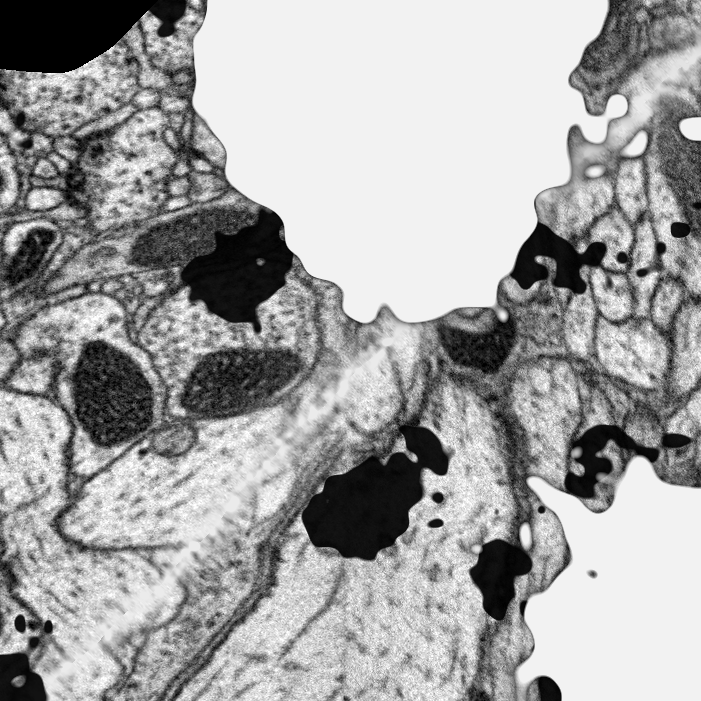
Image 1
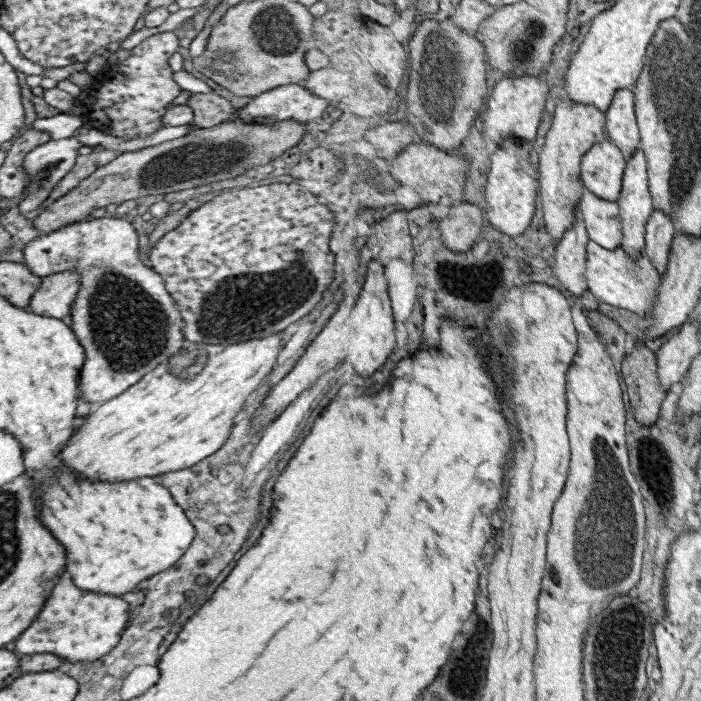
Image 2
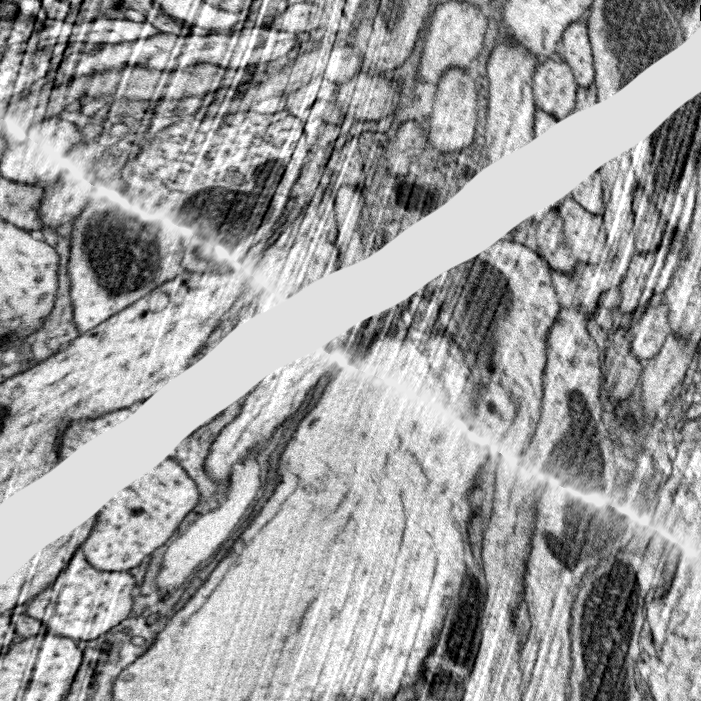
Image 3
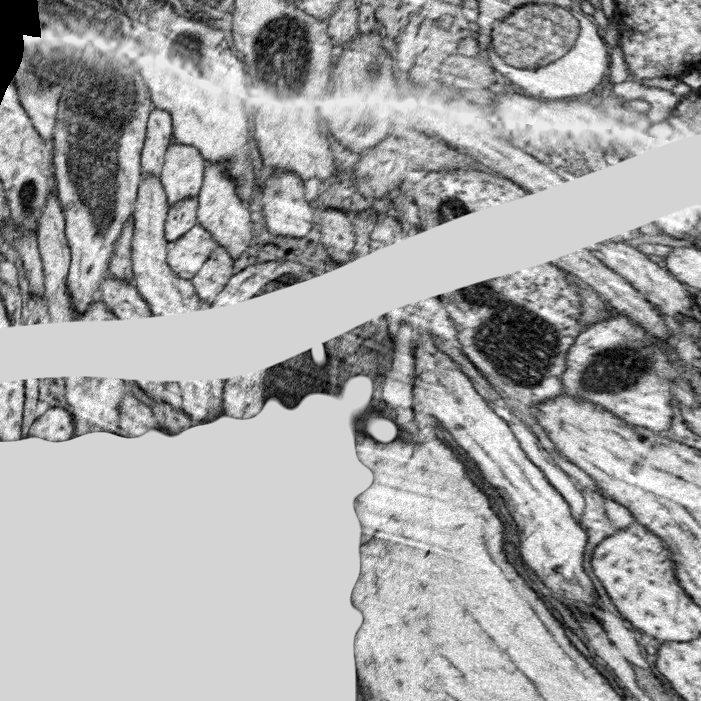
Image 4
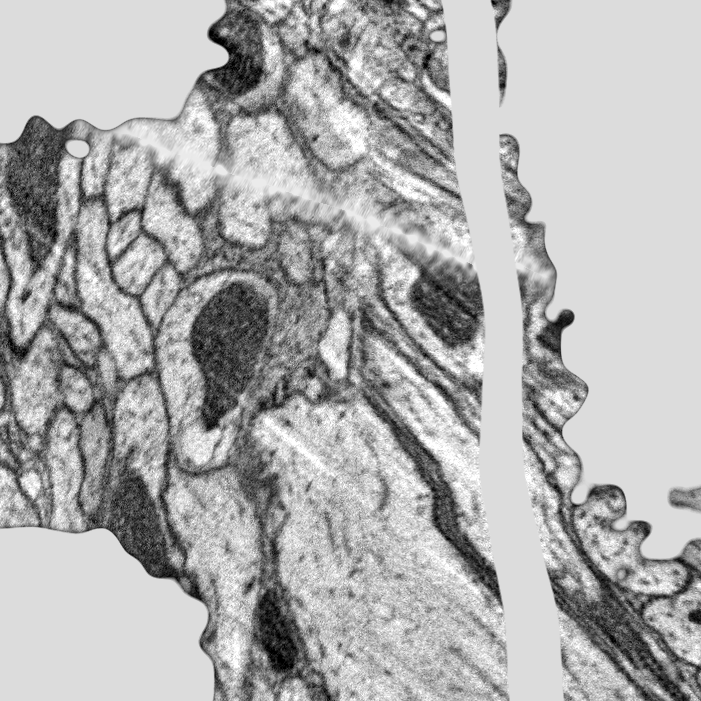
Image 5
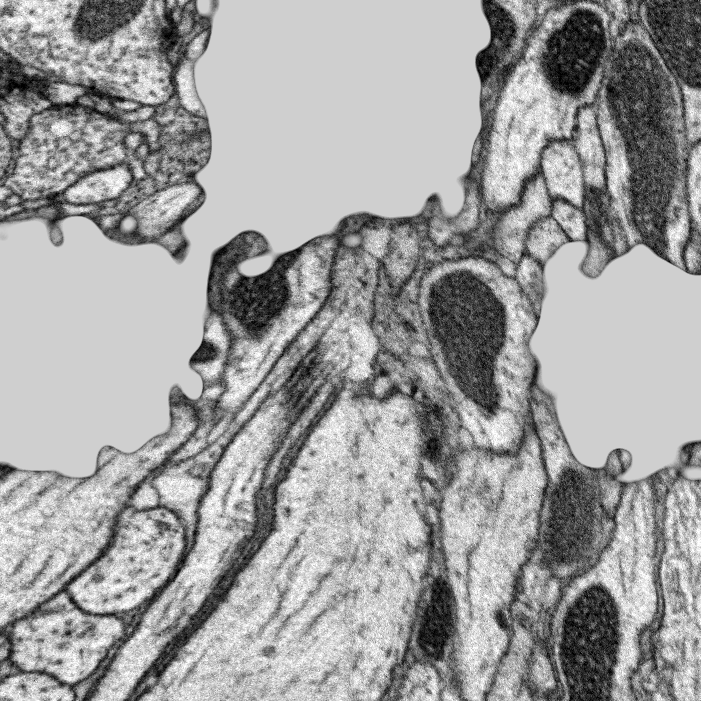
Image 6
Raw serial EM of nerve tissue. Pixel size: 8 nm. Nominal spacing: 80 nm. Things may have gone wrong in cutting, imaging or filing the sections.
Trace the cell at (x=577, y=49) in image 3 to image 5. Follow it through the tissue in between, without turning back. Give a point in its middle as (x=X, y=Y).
(x=99, y=143)

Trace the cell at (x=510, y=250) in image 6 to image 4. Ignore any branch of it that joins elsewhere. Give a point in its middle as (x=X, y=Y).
(x=219, y=212)

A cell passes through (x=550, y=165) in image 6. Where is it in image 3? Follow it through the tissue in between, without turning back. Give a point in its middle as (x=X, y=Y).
(x=557, y=91)

